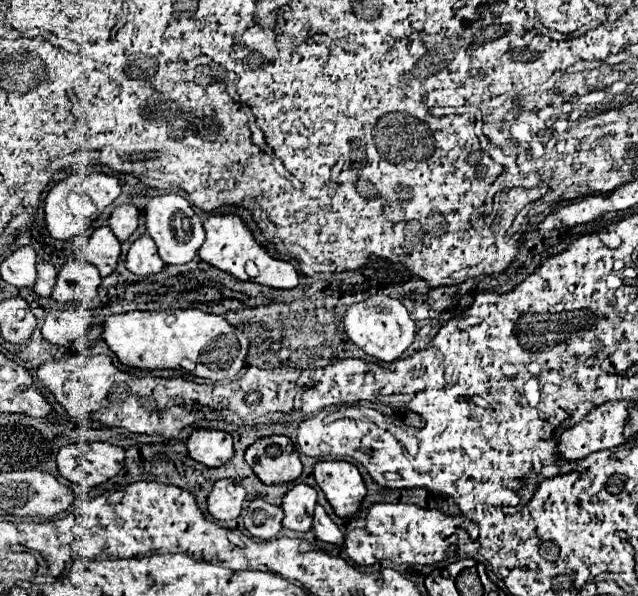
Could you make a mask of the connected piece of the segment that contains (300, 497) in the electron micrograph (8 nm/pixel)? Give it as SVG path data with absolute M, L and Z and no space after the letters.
M296 483L282 499L284 509L282 525L294 531L312 529L314 505L316 505L316 491L304 483Z

